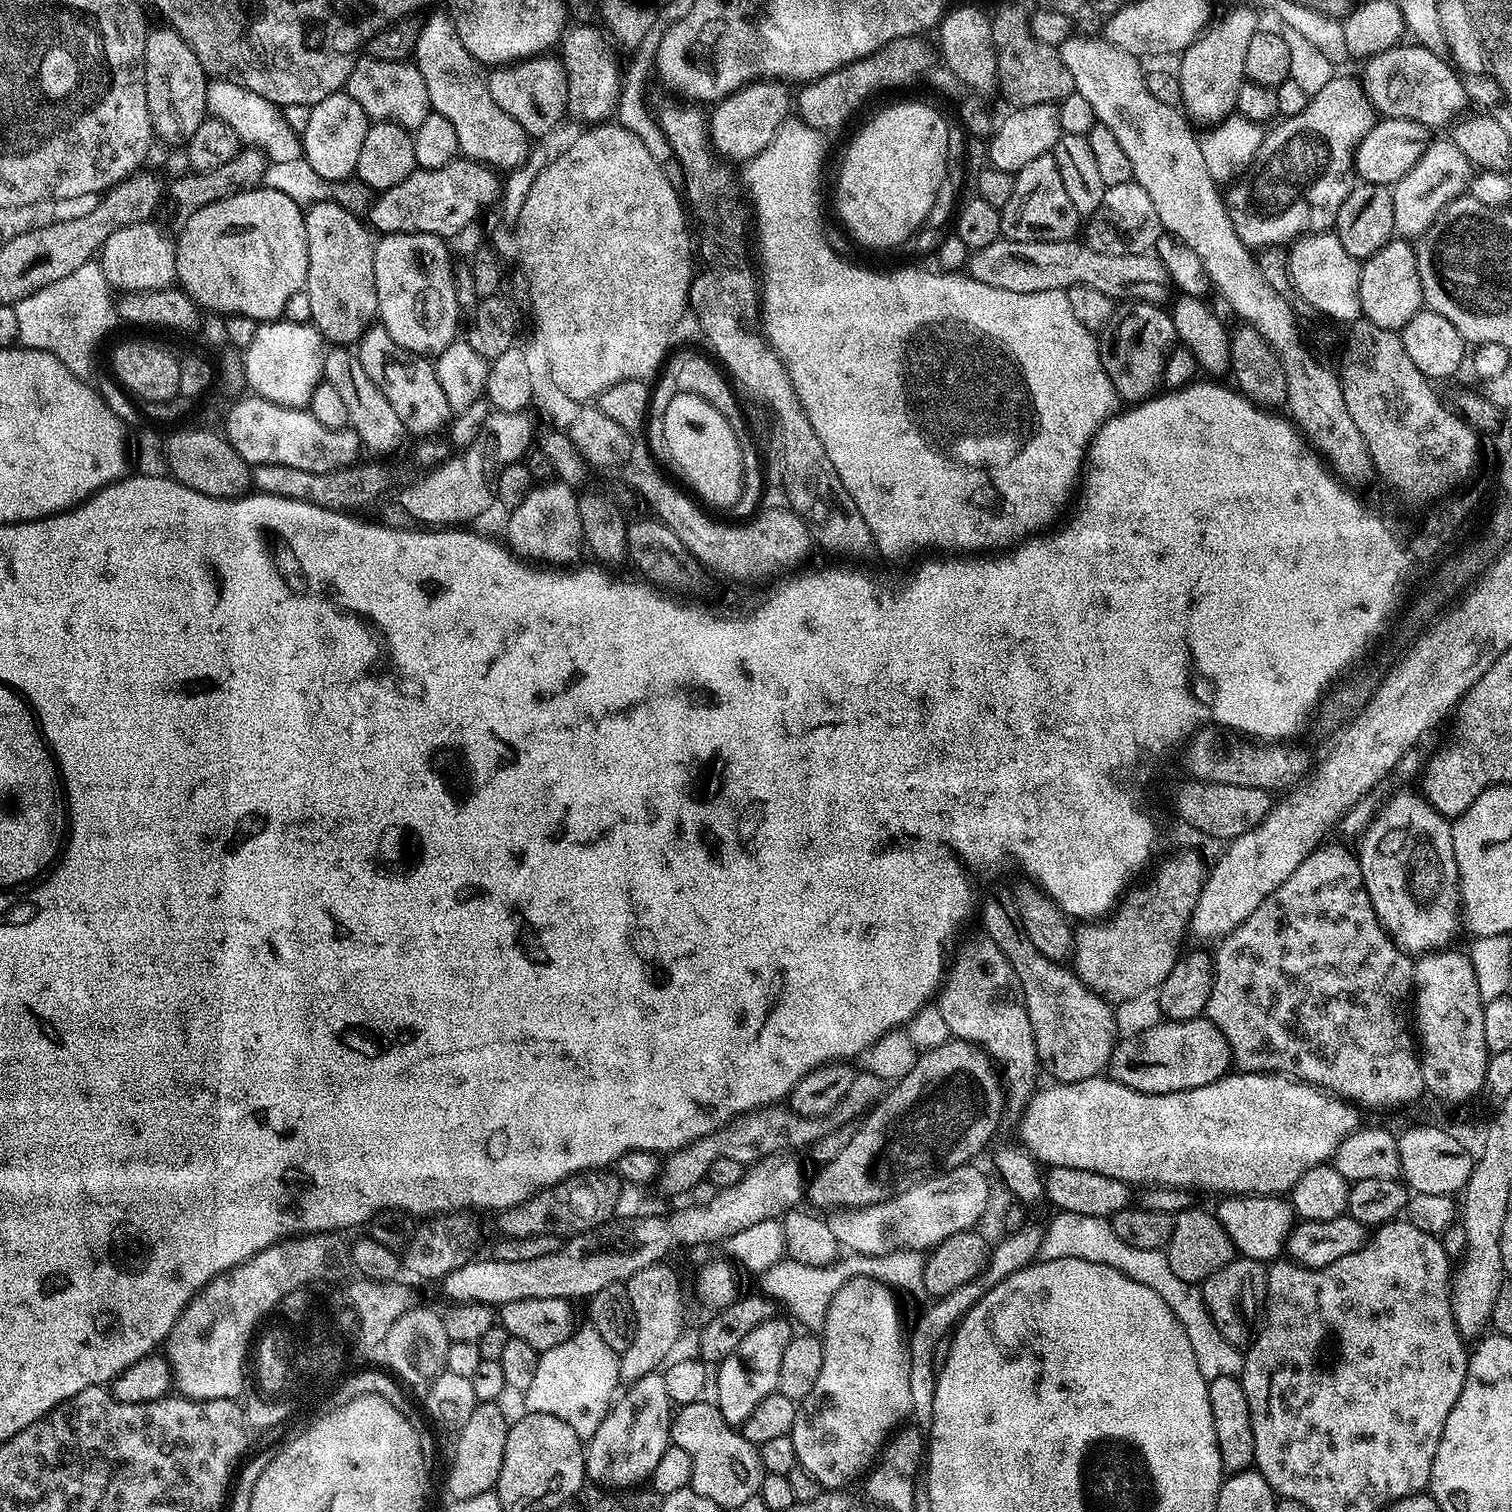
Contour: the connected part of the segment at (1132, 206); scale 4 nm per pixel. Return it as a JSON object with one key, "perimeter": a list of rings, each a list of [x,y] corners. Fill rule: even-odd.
{"perimeter":[[[1136,181],[1119,183],[1105,189],[1103,200],[1098,210],[1089,219],[1084,230],[1085,243],[1100,254],[1110,254],[1111,257],[1125,257],[1126,254],[1149,253],[1164,231],[1161,219],[1155,213],[1151,199],[1147,197],[1146,190],[1138,186]]]}

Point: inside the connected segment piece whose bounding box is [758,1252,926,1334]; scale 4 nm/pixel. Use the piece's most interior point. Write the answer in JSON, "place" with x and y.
{"place":[807,1290]}

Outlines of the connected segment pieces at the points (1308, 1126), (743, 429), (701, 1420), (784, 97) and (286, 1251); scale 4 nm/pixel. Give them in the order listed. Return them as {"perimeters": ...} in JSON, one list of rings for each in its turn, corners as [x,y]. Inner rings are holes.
{"perimeters":[[[[1241,1071],[1236,1075],[1240,1076],[1229,1074],[1223,1076],[1221,1080],[1210,1082],[1210,1086],[1198,1086],[1194,1090],[1182,1090],[1174,1094],[1142,1094],[1138,1090],[1130,1090],[1130,1086],[1120,1084],[1104,1074],[1069,1084],[1056,1082],[1051,1085],[1053,1088],[1041,1087],[1023,1111],[1022,1132],[1026,1140],[1024,1142],[1039,1163],[1048,1168],[1070,1166],[1074,1170],[1090,1170],[1098,1174],[1106,1174],[1110,1178],[1118,1178],[1129,1186],[1152,1184],[1148,1186],[1156,1190],[1162,1188],[1193,1190],[1192,1188],[1197,1188],[1200,1192],[1220,1192],[1219,1194],[1224,1196],[1280,1196],[1291,1193],[1298,1178],[1302,1178],[1302,1174],[1306,1174],[1306,1170],[1319,1164],[1329,1163],[1335,1157],[1340,1144],[1361,1127],[1360,1116],[1348,1100],[1333,1096],[1311,1084],[1305,1084],[1283,1074]]],[[[700,352],[695,356],[687,355],[679,364],[678,379],[680,379],[683,392],[698,394],[698,398],[706,398],[706,402],[710,402],[710,406],[714,406],[714,410],[718,410],[718,414],[722,414],[722,418],[726,418],[726,422],[730,422],[730,426],[738,438],[738,446],[742,450],[742,470],[744,471],[742,494],[738,498],[738,502],[732,505],[730,512],[731,515],[740,516],[736,518],[751,517],[761,507],[761,505],[759,506],[760,491],[764,488],[764,476],[760,473],[760,456],[756,453],[756,444],[752,441],[747,426],[744,425],[744,412],[740,409],[739,402],[736,401],[737,389],[730,383],[729,377],[722,371],[721,365],[715,359],[707,360]]],[[[703,1399],[679,1405],[671,1417],[671,1443],[682,1446],[682,1450],[690,1454],[692,1463],[690,1486],[695,1492],[702,1494],[702,1498],[710,1498],[710,1502],[714,1502],[720,1509],[730,1510],[734,1506],[742,1506],[746,1498],[754,1498],[759,1493],[760,1481],[764,1479],[766,1473],[760,1466],[760,1453],[757,1445],[751,1444],[740,1430],[726,1422],[715,1403]]],[[[759,78],[744,85],[743,88],[737,89],[729,96],[715,105],[716,108],[710,112],[710,140],[714,145],[715,151],[729,156],[732,160],[741,160],[747,162],[756,156],[765,148],[774,137],[779,128],[784,125],[784,121],[789,119],[790,109],[794,104],[793,93],[788,93],[789,85],[781,82],[776,78]]],[[[318,1232],[311,1236],[281,1240],[279,1244],[272,1244],[257,1256],[251,1256],[246,1262],[234,1266],[229,1272],[216,1276],[202,1291],[197,1292],[176,1319],[166,1341],[166,1355],[172,1365],[175,1391],[190,1400],[227,1400],[239,1397],[240,1390],[246,1384],[237,1378],[237,1370],[253,1321],[291,1291],[307,1289],[308,1284],[315,1280],[347,1281],[348,1272],[353,1271],[352,1253],[349,1245],[344,1245],[342,1237],[331,1232]]]]}

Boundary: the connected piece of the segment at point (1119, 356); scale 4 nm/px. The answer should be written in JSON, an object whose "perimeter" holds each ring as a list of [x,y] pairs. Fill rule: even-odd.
{"perimeter":[[[1134,300],[1113,307],[1111,318],[1099,329],[1098,343],[1100,361],[1116,387],[1117,397],[1121,401],[1128,400],[1124,402],[1139,402],[1149,399],[1161,387],[1164,360],[1177,339],[1171,315],[1161,305]]]}

